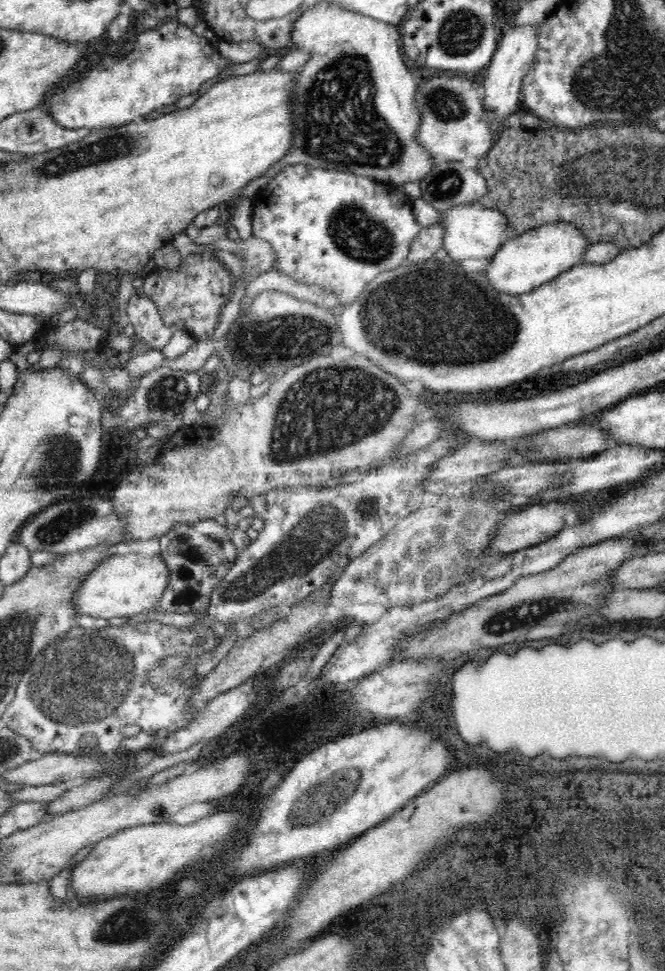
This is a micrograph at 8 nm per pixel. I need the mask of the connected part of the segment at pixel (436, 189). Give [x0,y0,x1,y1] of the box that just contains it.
[419,162,487,213]

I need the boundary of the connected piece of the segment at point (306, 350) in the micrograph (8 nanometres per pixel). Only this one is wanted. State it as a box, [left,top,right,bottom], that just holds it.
[223,292,343,376]

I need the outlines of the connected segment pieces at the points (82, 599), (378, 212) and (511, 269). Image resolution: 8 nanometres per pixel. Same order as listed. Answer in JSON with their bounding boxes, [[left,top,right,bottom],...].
[[73,554,170,619],[252,164,423,305],[483,222,589,295]]

